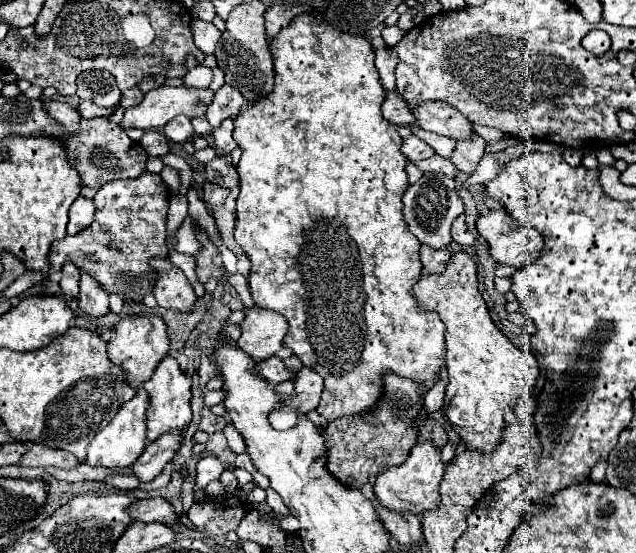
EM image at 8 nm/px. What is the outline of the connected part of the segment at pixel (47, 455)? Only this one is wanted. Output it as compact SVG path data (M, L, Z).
M31 444L27 454L23 456L23 462L19 464L21 466L57 466L63 470L75 470L79 466L79 460L67 450L49 448L45 444Z

